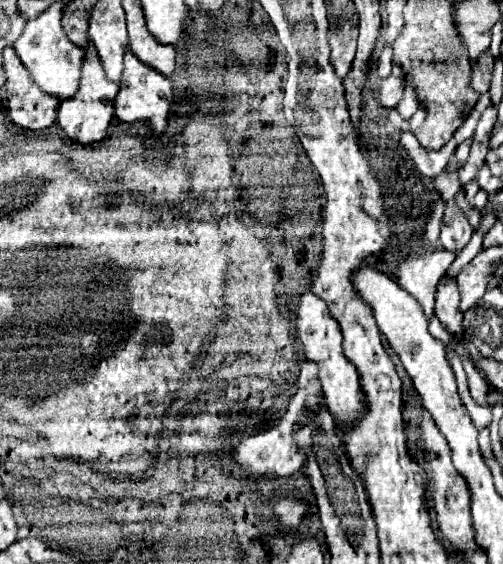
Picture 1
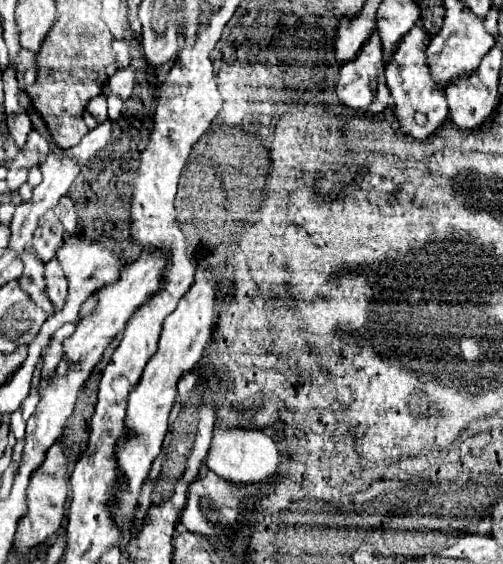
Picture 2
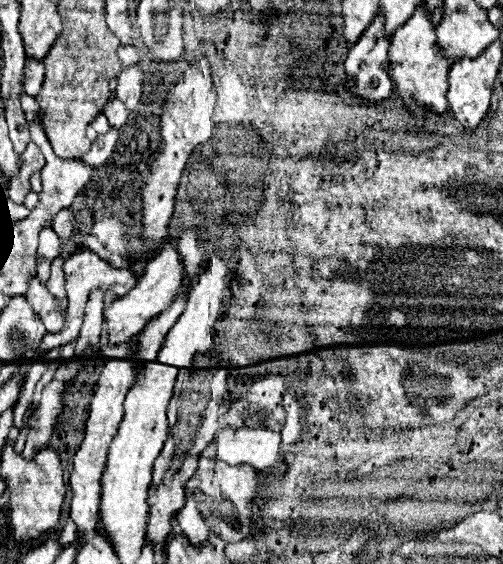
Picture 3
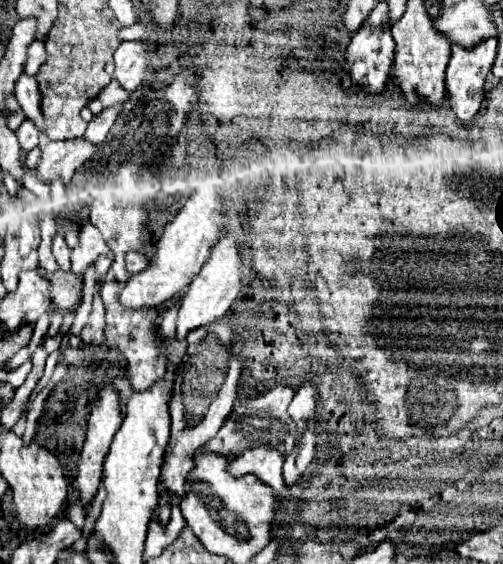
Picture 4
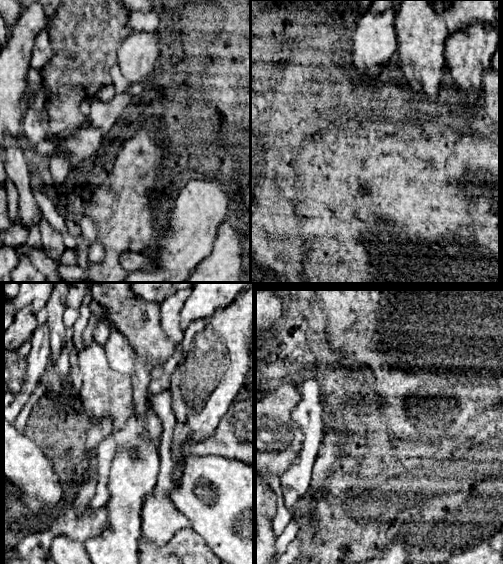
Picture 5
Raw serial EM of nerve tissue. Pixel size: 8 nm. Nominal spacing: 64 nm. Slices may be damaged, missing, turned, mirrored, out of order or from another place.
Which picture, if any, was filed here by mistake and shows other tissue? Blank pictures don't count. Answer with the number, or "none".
none

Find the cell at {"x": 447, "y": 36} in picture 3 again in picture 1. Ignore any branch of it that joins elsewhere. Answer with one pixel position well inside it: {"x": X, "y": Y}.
{"x": 52, "y": 61}

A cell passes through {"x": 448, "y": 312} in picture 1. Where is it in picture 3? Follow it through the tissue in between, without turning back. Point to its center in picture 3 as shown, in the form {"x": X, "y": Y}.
{"x": 57, "y": 284}

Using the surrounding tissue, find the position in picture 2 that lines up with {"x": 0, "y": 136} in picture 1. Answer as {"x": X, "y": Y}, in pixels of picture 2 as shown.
{"x": 502, "y": 136}

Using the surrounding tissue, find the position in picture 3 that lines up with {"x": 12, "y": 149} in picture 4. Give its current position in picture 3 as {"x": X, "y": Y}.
{"x": 18, "y": 163}

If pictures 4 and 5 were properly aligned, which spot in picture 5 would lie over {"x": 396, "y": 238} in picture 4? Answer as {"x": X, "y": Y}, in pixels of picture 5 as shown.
{"x": 386, "y": 240}

